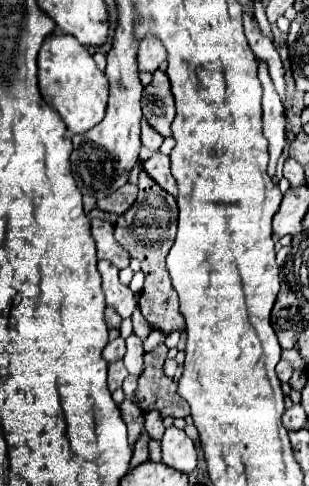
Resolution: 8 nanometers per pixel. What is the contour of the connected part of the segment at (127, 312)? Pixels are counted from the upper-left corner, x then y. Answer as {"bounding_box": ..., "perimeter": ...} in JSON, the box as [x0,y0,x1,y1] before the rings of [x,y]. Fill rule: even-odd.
{"bounding_box":[98,260,136,318],"perimeter":[[[108,260],[98,262],[98,272],[102,276],[102,290],[106,294],[106,304],[114,306],[122,318],[132,316],[136,308],[136,300],[130,288],[122,286],[118,280],[118,268]]]}

